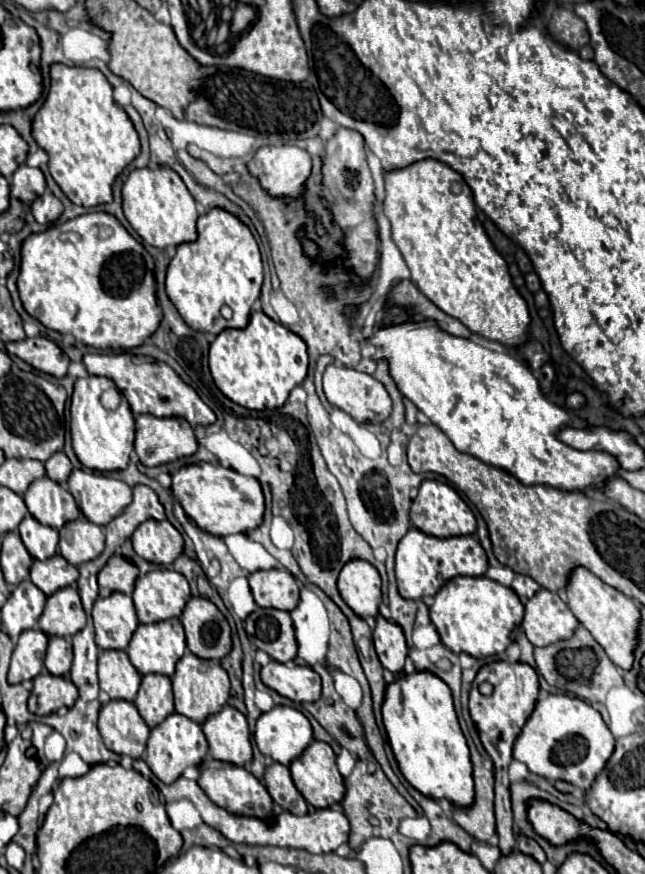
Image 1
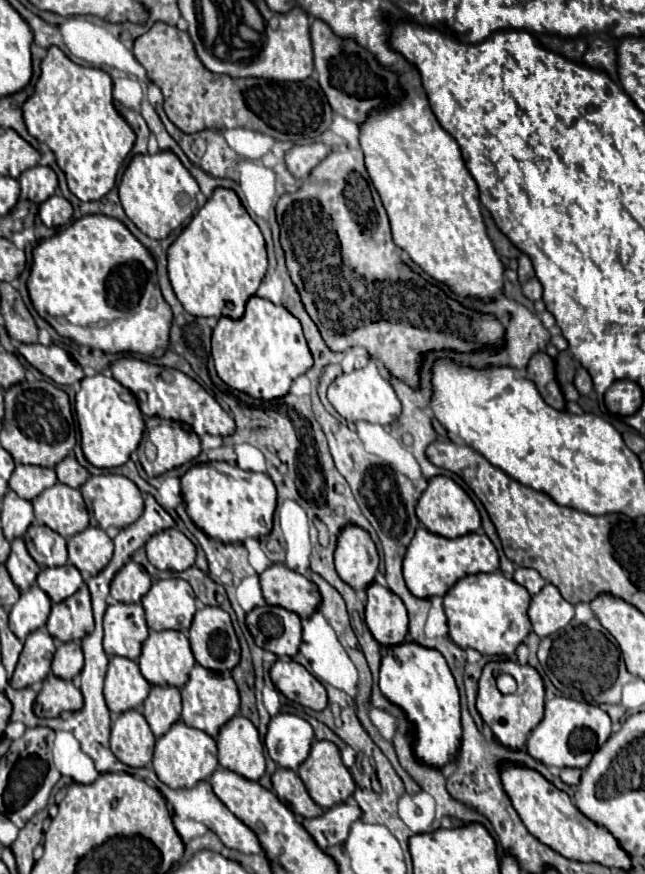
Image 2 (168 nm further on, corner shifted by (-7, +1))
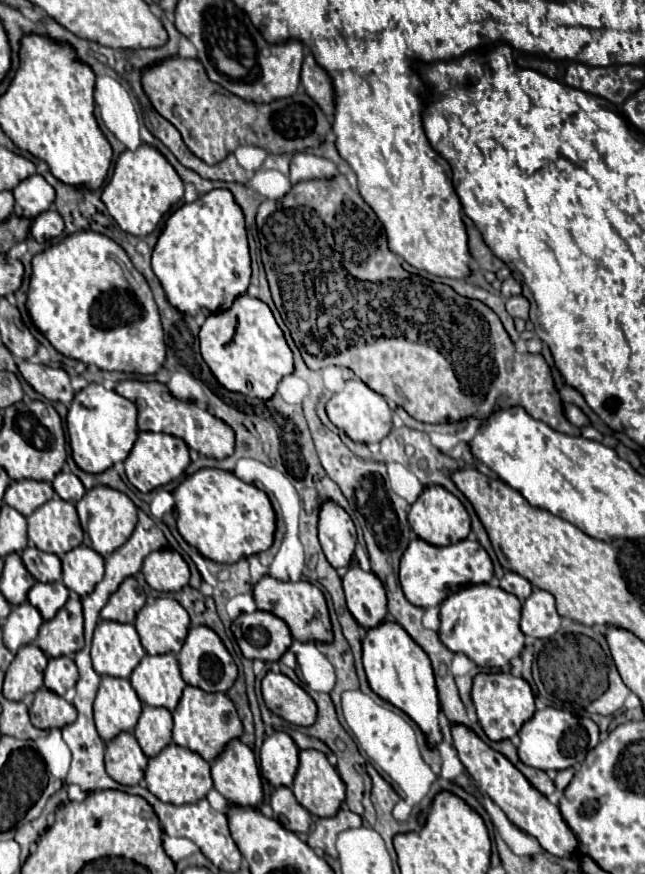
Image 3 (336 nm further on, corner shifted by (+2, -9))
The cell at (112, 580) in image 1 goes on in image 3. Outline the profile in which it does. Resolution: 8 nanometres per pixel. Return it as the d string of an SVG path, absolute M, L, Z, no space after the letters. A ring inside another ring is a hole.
M125 578L121 586L109 596L107 604L101 610L103 620L115 620L115 622L135 622L135 614L145 604L145 592L137 584L135 578Z

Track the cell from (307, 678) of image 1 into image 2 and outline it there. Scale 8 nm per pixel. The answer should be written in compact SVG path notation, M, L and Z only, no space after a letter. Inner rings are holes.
M276 660L270 670L274 686L292 702L298 702L312 710L326 708L326 690L324 686L298 662L294 660Z

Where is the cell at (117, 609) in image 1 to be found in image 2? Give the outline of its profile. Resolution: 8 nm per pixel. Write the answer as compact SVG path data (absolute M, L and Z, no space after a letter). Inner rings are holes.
M110 602L104 614L104 652L138 660L142 644L148 638L142 604Z

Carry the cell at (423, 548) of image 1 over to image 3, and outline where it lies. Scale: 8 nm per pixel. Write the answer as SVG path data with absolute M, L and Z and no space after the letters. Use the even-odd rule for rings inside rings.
M419 538L411 540L401 558L401 570L399 570L399 582L405 592L405 598L413 606L421 606L421 608L439 606L457 588L489 582L491 578L493 578L491 558L477 540L475 542L461 540L449 546L433 546Z

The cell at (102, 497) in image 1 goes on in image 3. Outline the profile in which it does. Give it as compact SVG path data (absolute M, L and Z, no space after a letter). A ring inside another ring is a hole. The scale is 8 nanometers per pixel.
M95 486L87 490L85 496L77 502L77 514L81 518L81 525L89 534L91 548L103 558L109 556L121 544L125 544L137 524L137 506L123 492L111 490L109 486Z

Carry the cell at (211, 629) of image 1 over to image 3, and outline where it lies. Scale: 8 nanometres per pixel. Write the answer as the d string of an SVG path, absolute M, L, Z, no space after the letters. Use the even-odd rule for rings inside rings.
M191 626L189 628L189 634L183 642L181 652L177 654L177 660L181 666L183 680L205 692L227 692L237 678L237 666L235 666L231 654L227 652L221 638L209 626Z

